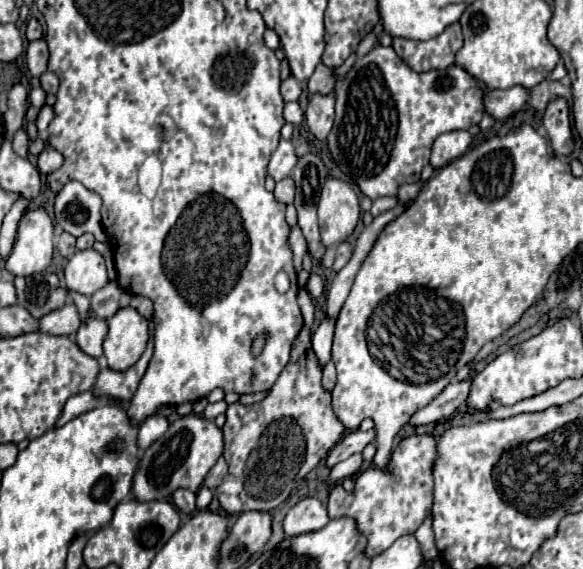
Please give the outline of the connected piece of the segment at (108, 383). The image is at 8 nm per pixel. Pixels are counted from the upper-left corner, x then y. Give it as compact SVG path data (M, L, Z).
M150 319L150 341L146 345L146 351L142 353L142 357L126 371L112 371L112 369L104 369L98 375L98 381L94 385L96 393L108 393L108 397L116 397L122 401L132 399L132 395L138 389L140 379L146 373L146 367L150 363L152 351L154 351L154 343L152 343L152 331L154 331L154 323Z

